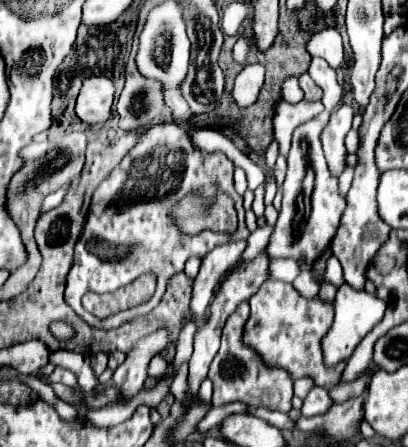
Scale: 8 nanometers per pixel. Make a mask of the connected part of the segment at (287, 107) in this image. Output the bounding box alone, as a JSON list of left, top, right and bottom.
[273,100,323,156]

